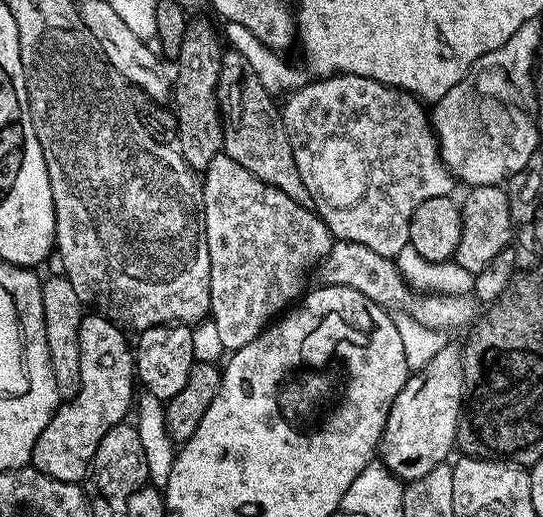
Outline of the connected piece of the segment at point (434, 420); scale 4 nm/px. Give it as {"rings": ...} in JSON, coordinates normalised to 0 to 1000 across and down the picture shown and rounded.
{"rings":[[[818,665],[779,716],[757,721],[737,766],[729,766],[703,832],[703,899],[750,936],[820,896],[829,886],[829,868],[840,863],[843,807],[851,803],[853,783],[851,681],[842,667]]]}

